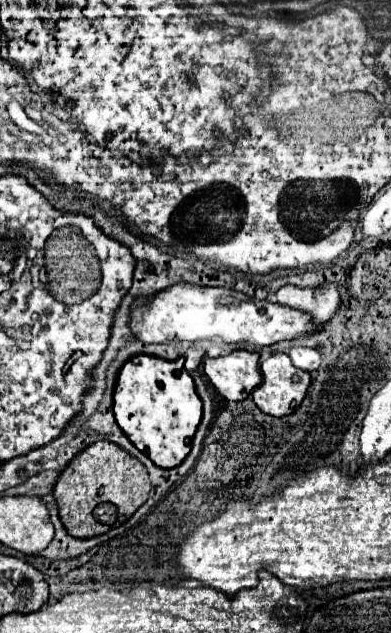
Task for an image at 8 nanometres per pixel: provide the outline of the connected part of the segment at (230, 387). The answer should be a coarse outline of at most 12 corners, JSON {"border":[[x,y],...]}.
{"border":[[259,355],[207,359],[205,375],[227,401],[261,381]]}

